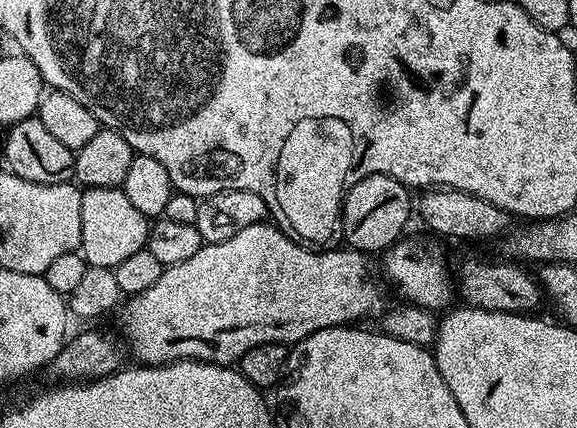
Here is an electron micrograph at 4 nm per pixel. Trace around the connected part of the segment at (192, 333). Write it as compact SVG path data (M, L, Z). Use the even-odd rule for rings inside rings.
M273 223L243 227L243 231L231 235L231 239L227 239L223 243L202 244L201 249L195 251L195 255L191 255L191 259L186 259L184 263L164 266L158 281L153 286L147 287L145 293L132 294L124 302L124 305L126 304L125 310L123 310L124 305L120 310L120 313L122 312L122 334L120 333L120 336L127 342L128 352L132 356L134 353L138 357L136 360L142 365L170 365L172 361L210 361L216 365L232 366L234 363L240 362L241 356L247 351L251 351L251 347L256 345L275 343L276 345L292 347L304 337L310 337L315 331L323 331L336 325L360 322L357 320L360 317L367 316L369 312L380 314L383 309L381 289L379 286L373 285L372 279L369 278L369 261L370 258L366 254L348 247L334 247L320 251L306 249L304 245L297 245L294 241L290 241L288 235L282 233Z

